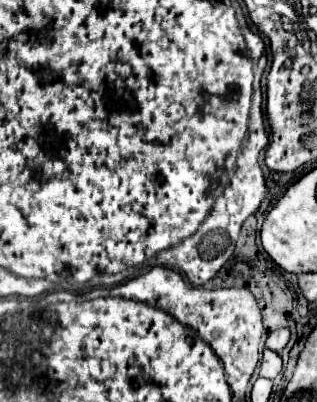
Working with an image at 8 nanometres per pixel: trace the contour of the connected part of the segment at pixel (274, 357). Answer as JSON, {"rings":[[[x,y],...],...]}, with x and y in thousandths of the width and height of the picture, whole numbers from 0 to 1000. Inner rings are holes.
{"rings":[[[833,871],[833,891],[826,891],[826,910],[820,910],[820,935],[864,945],[890,920],[890,891],[877,876],[858,871]]]}

